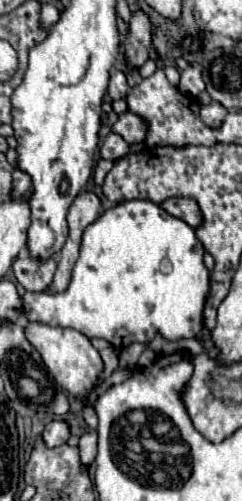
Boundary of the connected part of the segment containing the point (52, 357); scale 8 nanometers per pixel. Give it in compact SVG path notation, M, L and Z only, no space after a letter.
M27 322L25 326L25 336L29 344L41 354L47 370L51 376L73 396L81 398L85 392L93 390L93 386L99 382L99 374L103 370L103 360L99 352L91 346L85 334L71 330L71 328L61 328L61 326L47 326L41 322Z

